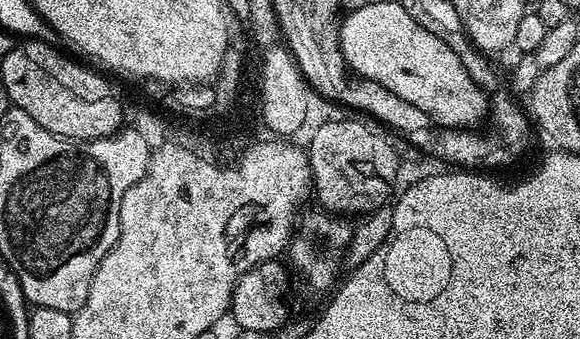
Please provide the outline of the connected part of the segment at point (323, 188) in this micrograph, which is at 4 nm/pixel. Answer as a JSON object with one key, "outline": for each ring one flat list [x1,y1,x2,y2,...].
{"outline":[[349,117,353,118,325,122,310,136,307,153,309,171,313,173,311,186,315,198,317,194,318,200,322,202,318,203,326,211,364,216,390,201,389,184,396,176,399,155,396,148,380,134,380,129,360,117]]}

